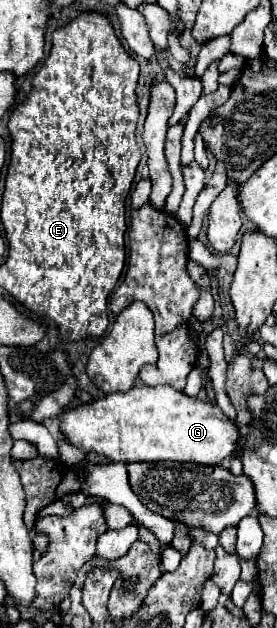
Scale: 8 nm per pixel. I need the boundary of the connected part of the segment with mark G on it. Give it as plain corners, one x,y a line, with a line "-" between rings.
134,386
128,392
106,394
92,404
84,404
76,410
66,410
60,416
62,434
84,450
94,450
104,454
112,462
156,462
156,460
172,460
172,462
192,462
202,466
220,466
224,460
232,458
238,450
244,450
244,434
238,430
236,422
232,422
214,402
190,398
184,392
172,390
170,386

